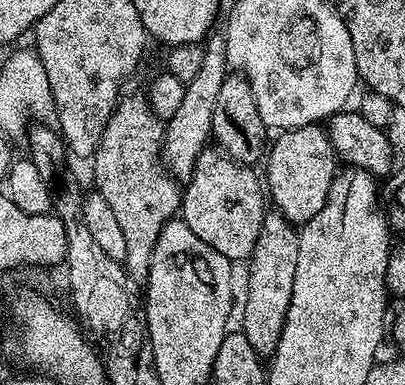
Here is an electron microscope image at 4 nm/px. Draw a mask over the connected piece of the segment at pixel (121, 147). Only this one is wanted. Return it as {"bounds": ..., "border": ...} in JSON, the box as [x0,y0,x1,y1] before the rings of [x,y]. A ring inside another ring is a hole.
{"bounds":[90,93,182,283],"border":[[[125,93],[116,104],[116,110],[110,116],[106,128],[102,132],[102,140],[95,154],[90,159],[94,188],[110,204],[114,217],[122,227],[126,240],[126,256],[123,260],[124,271],[133,283],[147,283],[150,256],[154,256],[154,244],[162,232],[162,228],[177,217],[182,206],[182,186],[168,173],[163,161],[165,123],[152,110],[152,102],[143,93]]]}

